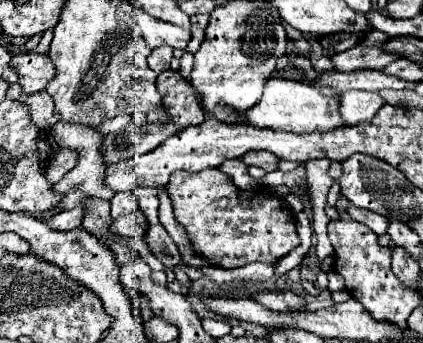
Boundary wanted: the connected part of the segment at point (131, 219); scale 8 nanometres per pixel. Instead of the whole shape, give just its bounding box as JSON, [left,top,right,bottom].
[112,209,146,239]

